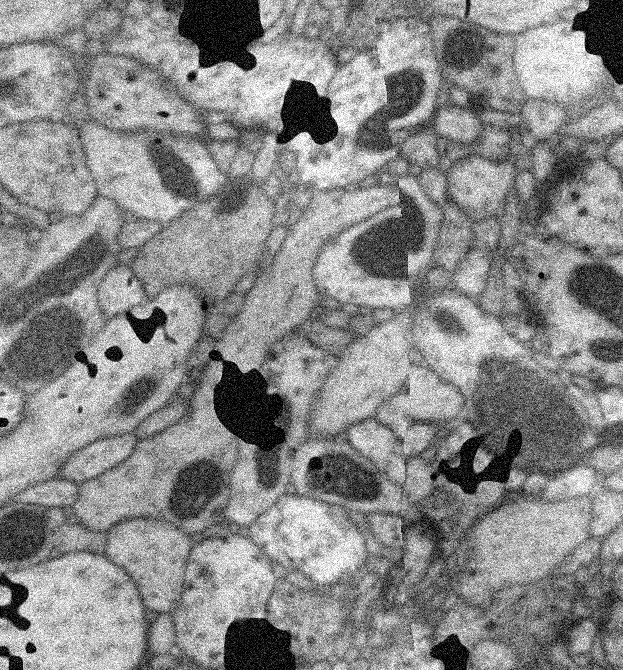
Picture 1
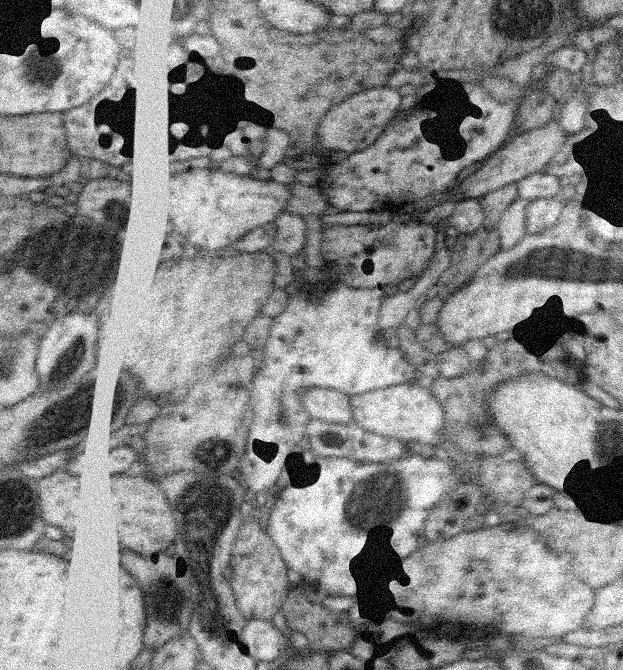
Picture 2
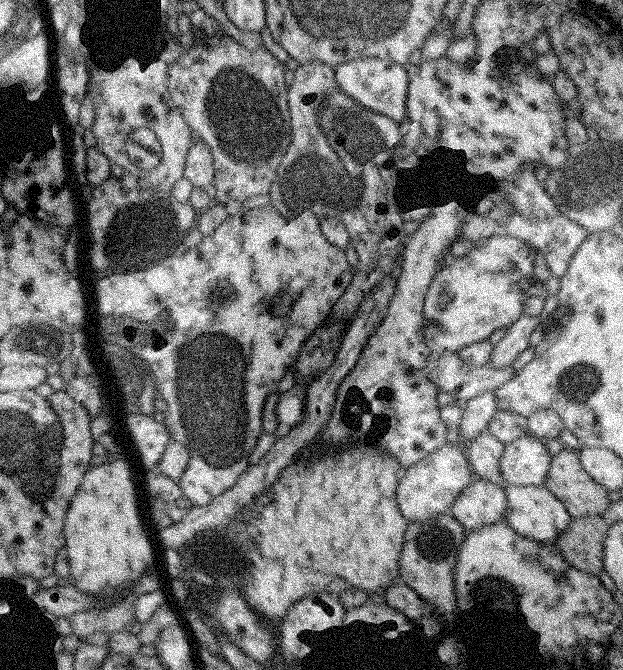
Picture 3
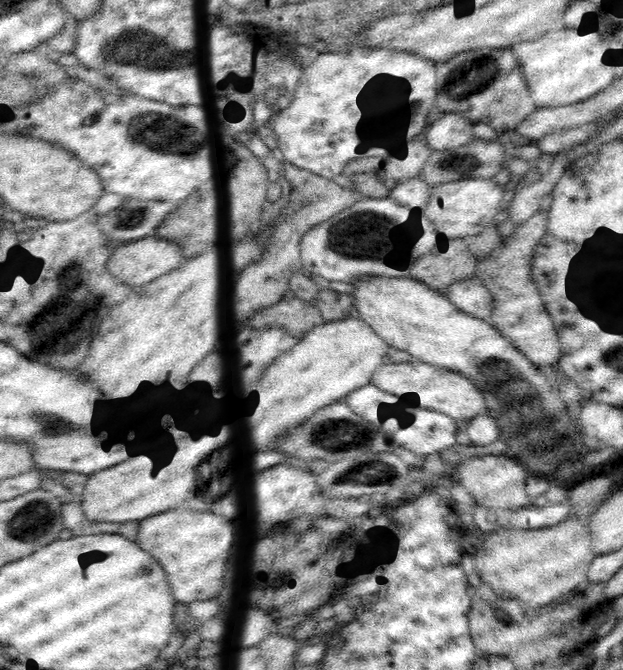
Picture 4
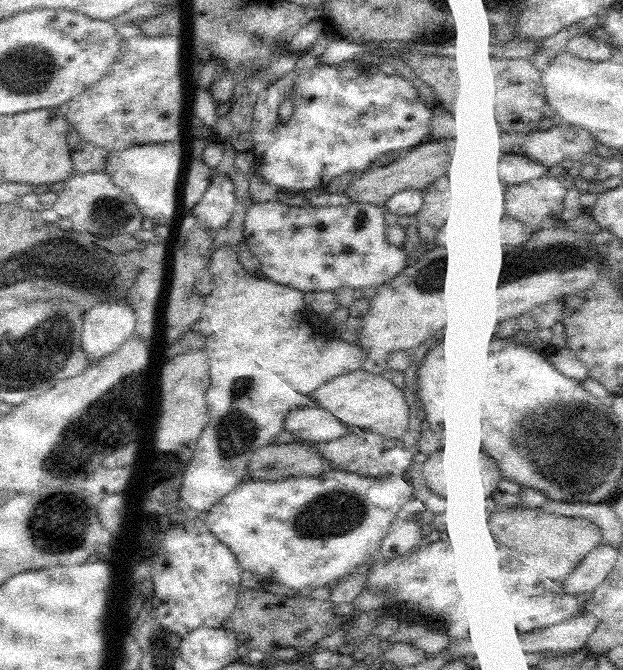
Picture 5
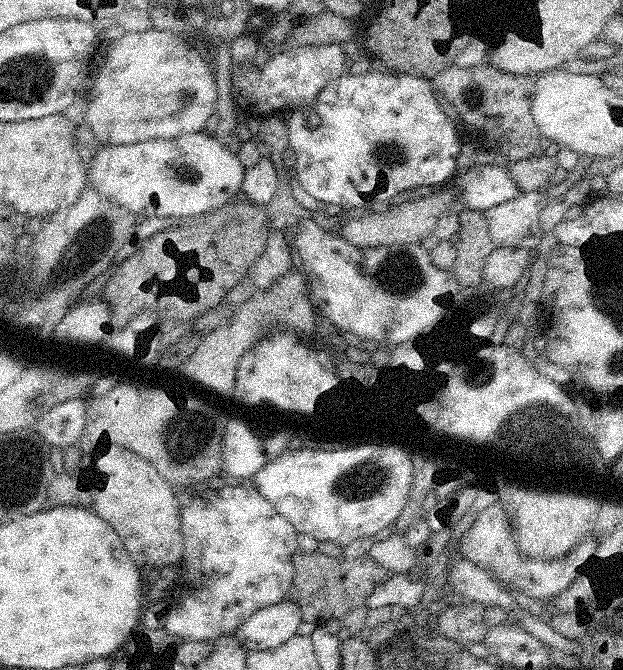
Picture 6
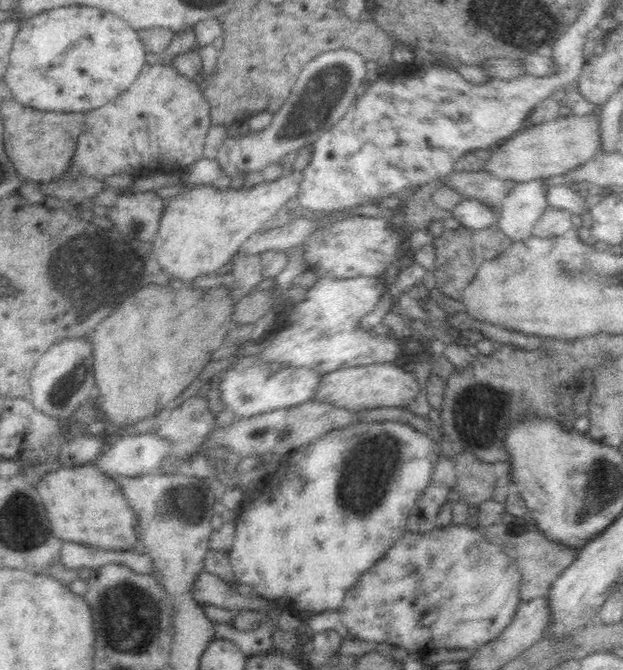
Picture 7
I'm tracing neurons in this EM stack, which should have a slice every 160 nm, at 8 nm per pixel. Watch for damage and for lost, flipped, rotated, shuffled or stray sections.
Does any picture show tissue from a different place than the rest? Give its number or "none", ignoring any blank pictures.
3

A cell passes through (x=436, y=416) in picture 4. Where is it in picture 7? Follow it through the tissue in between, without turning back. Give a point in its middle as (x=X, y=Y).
(x=253, y=388)

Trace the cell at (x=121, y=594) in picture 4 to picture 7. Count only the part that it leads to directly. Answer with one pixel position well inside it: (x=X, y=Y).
(x=7, y=644)

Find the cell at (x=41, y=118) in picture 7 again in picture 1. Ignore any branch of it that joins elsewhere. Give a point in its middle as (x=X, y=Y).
(x=44, y=166)

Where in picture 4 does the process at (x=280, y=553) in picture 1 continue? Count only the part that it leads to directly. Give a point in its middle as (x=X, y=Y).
(x=280, y=494)

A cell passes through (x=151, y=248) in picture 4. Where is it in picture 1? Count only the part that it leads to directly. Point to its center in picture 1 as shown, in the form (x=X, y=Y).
(x=120, y=291)

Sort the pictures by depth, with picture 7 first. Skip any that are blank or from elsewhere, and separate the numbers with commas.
7, 2, 5, 6, 1, 4

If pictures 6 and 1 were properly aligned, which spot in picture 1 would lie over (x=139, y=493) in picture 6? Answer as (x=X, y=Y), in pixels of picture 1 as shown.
(x=146, y=542)

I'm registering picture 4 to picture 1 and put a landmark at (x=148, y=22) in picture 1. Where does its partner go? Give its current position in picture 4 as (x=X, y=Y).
(x=149, y=16)

